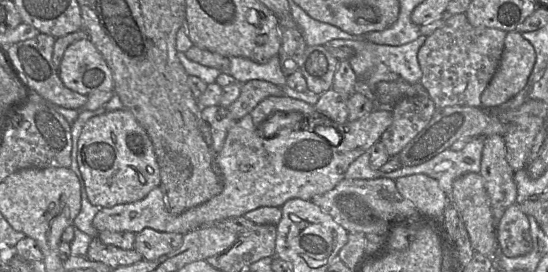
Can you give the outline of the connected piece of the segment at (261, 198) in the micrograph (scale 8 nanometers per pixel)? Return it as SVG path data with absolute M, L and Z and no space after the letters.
M286 95L277 96L277 97L276 96L267 97L263 101L261 101L249 114L245 115L243 118L235 122L235 124L232 126L232 128L229 130L226 136L222 150L216 154L216 162L220 168L220 171L223 177L223 190L220 194L218 194L217 196L213 197L212 199L210 199L209 201L201 205L198 205L196 207L186 210L183 213L173 214L169 211L167 202L166 202L166 197L164 195L164 192L159 186L151 190L150 193L145 198L137 202L119 204L111 208L101 208L93 219L93 226L96 228L98 232L101 232L101 231L116 231L116 232L129 231L129 232L133 232L134 234L137 234L141 232L142 230L144 230L145 228L151 228L159 232L180 233L180 234L185 235L188 232L191 232L203 226L210 226L211 224L214 224L215 222L218 222L220 220L224 220L224 219L232 218L232 217L244 216L247 212L250 212L260 207L279 207L281 208L288 200L295 199L295 198L310 201L313 197L322 195L332 190L333 188L335 188L337 184L340 183L345 178L346 171L348 167L350 166L350 164L354 160L356 160L359 156L361 156L366 151L368 151L375 142L380 140L382 134L392 124L392 120L393 120L393 115L391 111L373 110L372 112L368 113L364 117L358 120L355 120L353 122L348 121L344 124L338 124L337 122L332 121L332 123L328 125L321 125L321 124L317 125L314 131L309 131L305 128L307 126L304 125L303 121L309 121L309 118L312 118L312 120L314 120L314 119L319 118L321 115L323 114L318 112L313 105L303 102L301 100L290 98Z

